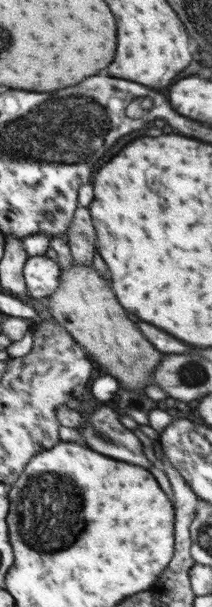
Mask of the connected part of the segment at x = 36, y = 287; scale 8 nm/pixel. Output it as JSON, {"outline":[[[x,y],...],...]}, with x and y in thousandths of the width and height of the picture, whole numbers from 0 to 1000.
{"outline":[[[203,420],[127,422],[104,453],[127,484],[189,494],[283,470],[288,445],[250,425]]]}

